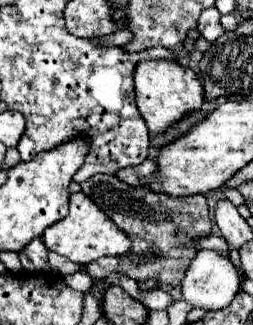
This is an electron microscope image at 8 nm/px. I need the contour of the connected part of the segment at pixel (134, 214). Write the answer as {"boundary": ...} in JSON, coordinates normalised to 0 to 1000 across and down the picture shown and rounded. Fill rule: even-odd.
{"boundary":[[[375,535],[352,554],[320,566],[328,597],[344,597],[455,689],[510,726],[526,769],[502,788],[470,794],[399,794],[336,818],[336,837],[352,837],[375,868],[415,855],[439,837],[478,837],[542,868],[581,862],[581,855],[621,855],[636,874],[636,892],[684,911],[684,923],[723,923],[715,905],[715,862],[739,837],[739,825],[779,782],[779,738],[794,726],[834,720],[834,677],[826,677],[826,634],[810,603],[660,603],[660,597],[621,597],[597,585],[565,578],[518,578],[462,554],[439,535]],[[621,769],[636,794],[621,806],[549,806],[549,788]]]}

